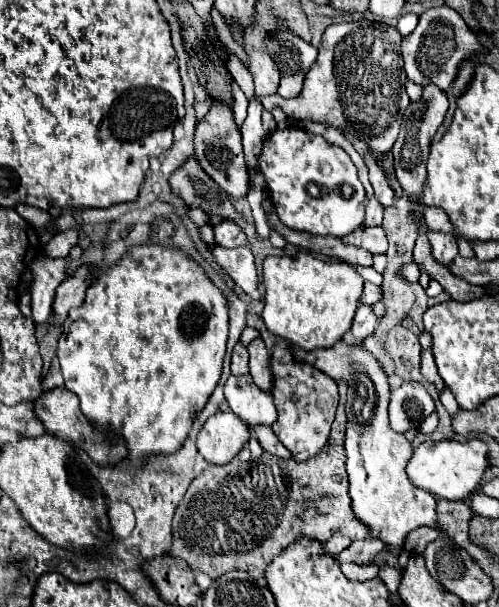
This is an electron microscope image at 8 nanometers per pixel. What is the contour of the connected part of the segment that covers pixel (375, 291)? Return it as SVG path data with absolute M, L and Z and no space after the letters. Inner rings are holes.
M365 282L360 301L368 305L373 305L382 298L382 289L380 286L370 282Z

